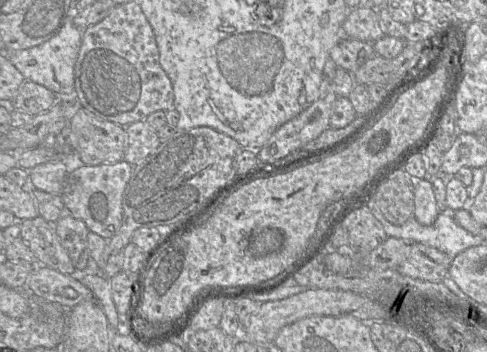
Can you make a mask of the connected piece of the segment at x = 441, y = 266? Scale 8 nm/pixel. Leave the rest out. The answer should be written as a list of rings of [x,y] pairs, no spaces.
[[[410,243],[410,254],[398,272],[414,280],[440,283],[449,275],[454,258],[423,243]]]

